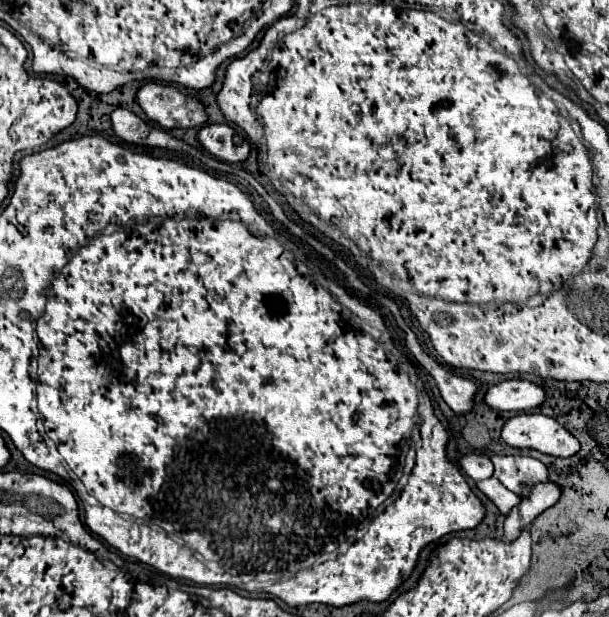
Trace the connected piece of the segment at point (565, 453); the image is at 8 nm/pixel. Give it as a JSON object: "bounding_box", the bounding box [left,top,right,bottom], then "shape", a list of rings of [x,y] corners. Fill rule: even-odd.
{"bounding_box":[501,414,579,458],"shape":[[[519,414],[509,418],[501,436],[513,448],[531,448],[555,458],[569,458],[579,452],[579,440],[557,420],[543,414]]]}

